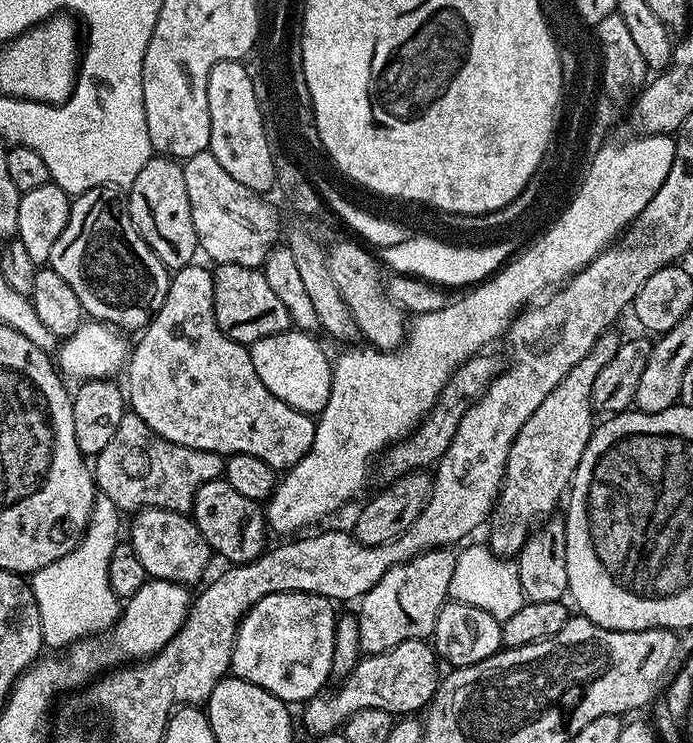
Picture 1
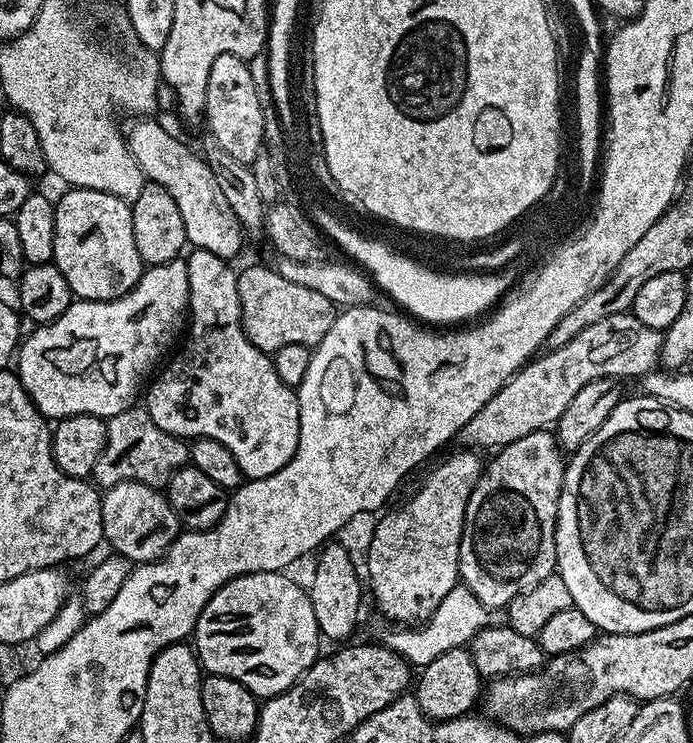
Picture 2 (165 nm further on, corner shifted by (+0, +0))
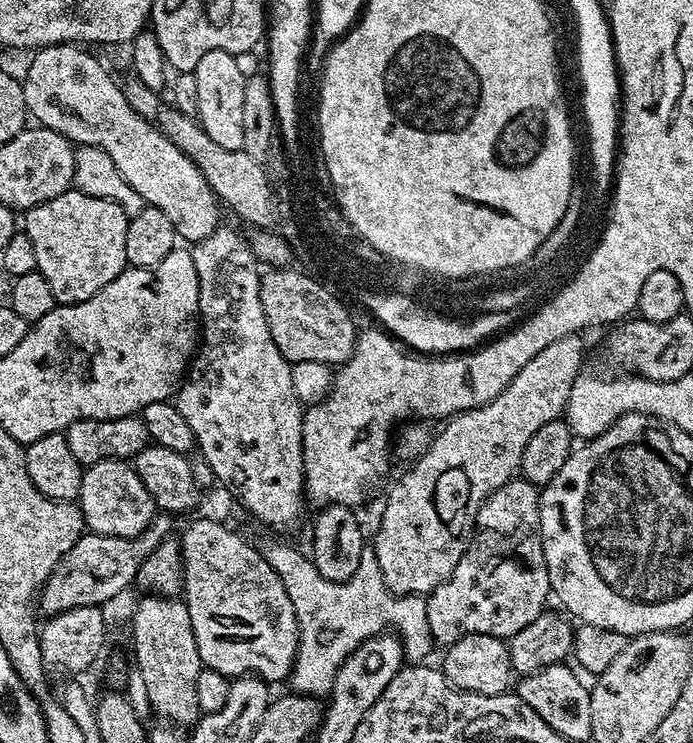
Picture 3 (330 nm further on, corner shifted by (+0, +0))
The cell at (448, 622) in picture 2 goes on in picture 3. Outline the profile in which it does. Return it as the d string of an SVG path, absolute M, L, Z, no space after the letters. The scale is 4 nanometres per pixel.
M272 544L263 549L263 554L266 562L270 562L274 574L282 578L282 586L286 586L286 594L290 594L290 602L294 605L294 614L298 618L298 650L290 684L296 687L293 689L299 695L327 697L334 686L336 672L346 662L346 658L350 658L350 654L354 654L354 650L358 650L362 642L372 636L381 635L385 630L391 630L400 637L405 661L424 662L429 659L427 656L431 654L432 648L434 649L434 641L430 634L430 622L426 618L427 599L424 596L393 596L392 591L384 585L375 547L364 547L358 570L352 578L340 584L324 578L305 553L303 556L298 549L291 548L288 544Z

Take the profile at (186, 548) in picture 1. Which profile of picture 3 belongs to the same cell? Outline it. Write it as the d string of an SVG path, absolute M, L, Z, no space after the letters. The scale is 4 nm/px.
M99 460L87 465L78 503L87 531L103 536L134 538L151 526L158 514L154 498L150 498L146 486L142 486L142 478L138 478L135 467L126 460Z

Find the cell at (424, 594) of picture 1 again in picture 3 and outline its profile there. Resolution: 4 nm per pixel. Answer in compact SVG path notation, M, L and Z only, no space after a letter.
M575 335L558 338L558 342L550 342L550 346L546 346L546 350L534 354L534 358L530 362L526 362L526 366L522 366L522 370L518 370L518 374L512 379L510 386L506 386L506 390L502 390L502 394L498 394L498 398L494 398L489 404L483 404L480 408L471 408L468 412L459 412L457 416L451 417L441 427L445 428L437 436L435 433L431 437L427 450L420 455L419 460L409 467L412 469L389 490L388 497L384 500L384 509L380 512L380 529L376 532L374 547L384 585L392 591L393 596L424 596L440 584L445 584L450 578L454 566L458 566L462 554L468 549L468 543L472 541L472 530L476 527L478 510L482 506L482 502L486 502L486 498L490 498L490 494L494 490L498 490L498 486L502 486L507 480L513 479L517 475L522 462L522 450L526 450L526 442L530 442L530 438L534 434L538 434L538 430L542 430L542 426L546 426L546 422L554 422L565 415L570 390L576 379L582 374L580 366L584 362L584 344L580 339L579 335Z

